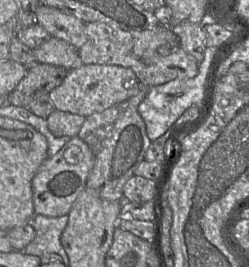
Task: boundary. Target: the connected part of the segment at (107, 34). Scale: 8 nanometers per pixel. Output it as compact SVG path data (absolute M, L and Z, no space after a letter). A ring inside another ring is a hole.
M104 22L86 23L79 39L78 53L84 65L117 65L133 70L142 86L152 87L162 85L174 79L193 78L198 73L198 62L196 59L186 53L180 46L166 55L162 56L158 53L158 48L163 45L178 45L178 37L172 31L172 27L157 25L153 29L143 31L124 31L120 28L113 27Z

